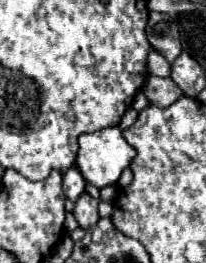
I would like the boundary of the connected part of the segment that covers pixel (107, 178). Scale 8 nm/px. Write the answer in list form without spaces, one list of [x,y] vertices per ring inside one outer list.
[[[117,126],[103,128],[79,136],[75,168],[89,184],[105,188],[119,180],[121,170],[131,164],[135,154],[135,148],[125,142]]]

